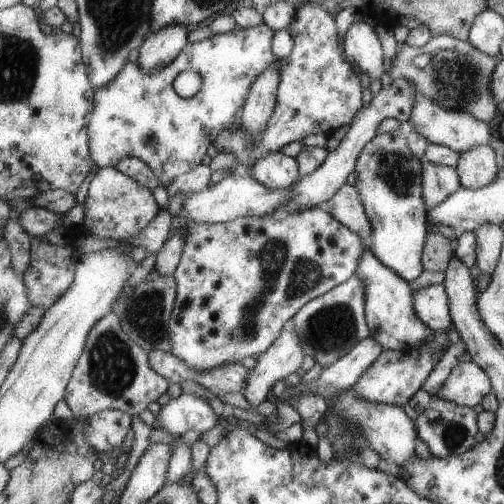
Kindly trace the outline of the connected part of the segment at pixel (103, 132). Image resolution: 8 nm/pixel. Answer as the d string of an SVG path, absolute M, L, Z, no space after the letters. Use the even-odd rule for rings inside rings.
M263 22L251 28L238 26L227 34L214 34L205 40L187 43L175 62L155 74L143 70L138 62L128 62L118 78L95 92L95 110L89 123L90 151L95 164L99 168L116 167L126 157L137 157L150 165L163 186L198 167L203 162L209 146L216 140L215 134L221 134L223 130L231 128L235 114L246 103L255 80L271 64L279 64L281 71L283 60L279 60L273 52L275 33L270 25ZM185 70L195 70L203 76L201 90L191 98L183 98L175 90L175 79Z

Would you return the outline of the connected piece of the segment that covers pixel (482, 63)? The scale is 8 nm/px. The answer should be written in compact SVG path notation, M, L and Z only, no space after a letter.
M433 35L429 44L423 48L413 48L406 42L399 41L396 41L396 45L397 51L389 69L393 80L408 78L427 98L433 98L451 110L465 110L477 120L491 122L495 118L499 104L491 92L491 82L501 57L487 56L471 46L469 41L447 35Z

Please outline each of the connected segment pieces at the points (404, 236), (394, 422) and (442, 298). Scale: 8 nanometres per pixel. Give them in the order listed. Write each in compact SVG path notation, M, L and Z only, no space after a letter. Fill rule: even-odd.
M403 128L378 133L363 149L355 170L355 185L373 224L373 234L367 243L383 264L409 282L419 278L426 270L423 254L431 233L427 230L429 214L426 200L423 200L423 168L423 159L415 156L407 130Z
M351 386L349 390L345 390L341 394L335 394L333 398L329 398L327 404L331 410L335 410L339 416L343 416L343 420L355 420L355 424L359 424L359 428L363 428L367 440L371 442L375 452L382 459L403 467L417 454L417 438L420 436L418 435L416 420L411 420L403 407L365 400L363 396L359 396L355 392L355 386Z
M444 283L429 285L414 291L415 310L419 318L436 332L453 328L450 296Z

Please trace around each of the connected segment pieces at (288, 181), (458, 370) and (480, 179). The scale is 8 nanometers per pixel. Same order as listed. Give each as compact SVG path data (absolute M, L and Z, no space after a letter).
M271 152L270 155L268 154L265 158L259 160L251 167L251 174L255 177L255 180L271 189L290 188L301 179L297 157L292 158L283 154L283 152Z
M475 361L460 362L449 374L434 398L445 398L461 406L482 404L487 395L494 392L494 382L486 369Z
M475 146L461 153L457 168L462 186L469 189L479 189L491 184L499 172L495 150L490 146Z

